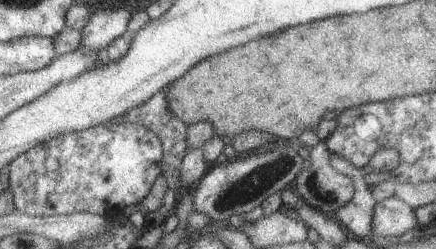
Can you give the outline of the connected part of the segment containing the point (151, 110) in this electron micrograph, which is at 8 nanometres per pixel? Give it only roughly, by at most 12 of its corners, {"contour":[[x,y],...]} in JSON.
{"contour":[[163,86],[145,103],[111,122],[150,129],[162,145],[160,175],[168,185],[159,201],[164,218],[175,203],[187,126],[166,106]]}

